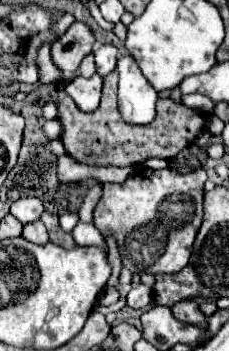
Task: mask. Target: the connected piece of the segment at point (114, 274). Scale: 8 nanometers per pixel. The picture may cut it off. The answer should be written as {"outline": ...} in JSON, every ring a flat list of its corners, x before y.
{"outline":[[105,238,105,240,109,244,109,266,111,266,111,276,109,276,107,286,117,286,117,278,119,278,119,272,121,272,121,258,119,258,117,246,113,244,113,238]]}

